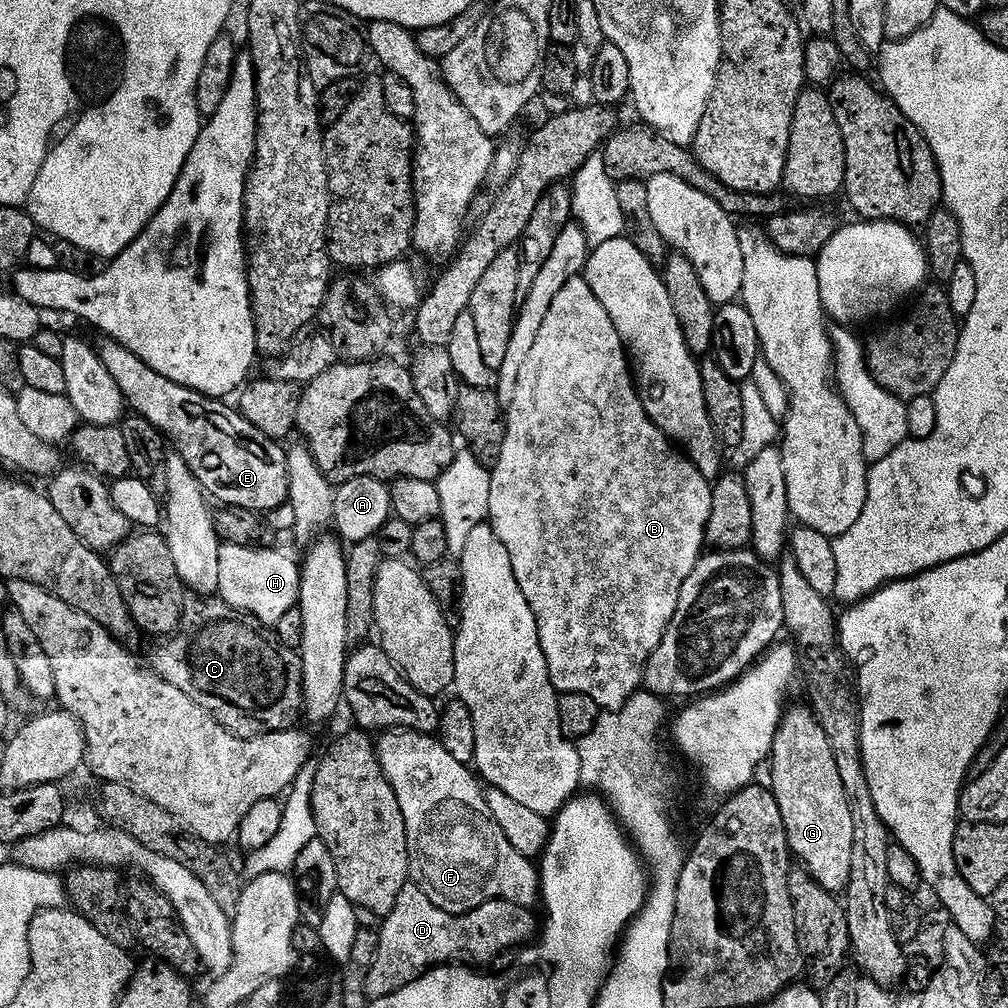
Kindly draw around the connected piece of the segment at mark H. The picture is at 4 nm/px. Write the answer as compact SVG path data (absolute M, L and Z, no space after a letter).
M221 543L218 554L218 563L222 565L218 574L219 599L230 605L233 612L244 612L265 626L274 626L278 618L285 617L286 610L300 603L301 565L296 565L286 553L276 551L275 547L247 548Z

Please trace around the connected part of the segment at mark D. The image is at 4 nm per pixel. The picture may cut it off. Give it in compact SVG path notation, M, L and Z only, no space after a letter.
M410 882L402 886L402 894L398 894L394 910L390 910L390 914L383 917L383 927L379 929L380 949L376 951L372 965L364 973L364 985L369 1001L381 1000L402 990L431 969L441 966L484 966L480 964L488 964L491 960L498 959L503 952L508 952L511 948L523 949L531 941L528 939L532 935L533 939L538 932L538 920L532 915L534 915L533 909L523 908L514 902L491 900L472 912L463 912L462 915L455 916L434 906L434 902L426 898L426 894L417 884Z

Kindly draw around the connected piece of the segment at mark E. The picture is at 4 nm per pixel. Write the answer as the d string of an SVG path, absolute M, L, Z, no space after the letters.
M100 338L94 344L98 358L102 358L102 366L110 373L110 378L122 390L125 405L135 415L141 416L160 431L165 441L170 445L171 451L190 466L194 478L204 488L205 493L213 501L221 500L221 505L229 509L242 509L259 514L267 514L289 503L288 491L290 478L287 477L288 454L283 443L271 440L262 434L235 407L232 408L223 399L214 396L203 396L201 392L190 390L186 386L178 386L178 382L170 382L170 378L162 378L158 370L150 370L138 354L134 354L117 340Z

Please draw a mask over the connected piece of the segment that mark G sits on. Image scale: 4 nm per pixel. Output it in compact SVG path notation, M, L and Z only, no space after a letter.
M789 707L780 720L780 729L774 738L770 757L772 781L770 787L774 798L778 798L778 810L782 810L784 833L788 839L788 850L807 872L815 878L818 886L828 892L843 893L850 882L850 861L854 850L854 818L850 818L850 802L846 802L846 789L838 774L838 762L834 762L834 750L830 750L830 738L822 730L811 707Z

